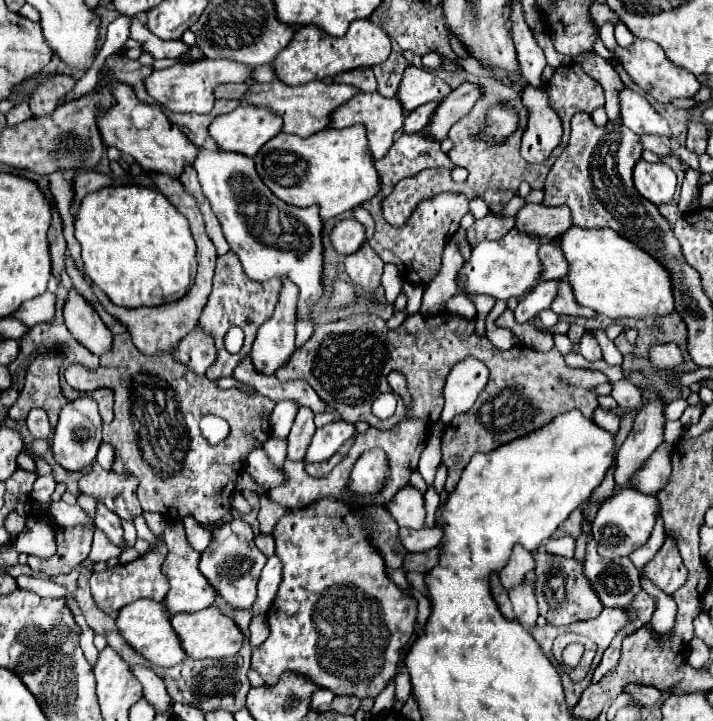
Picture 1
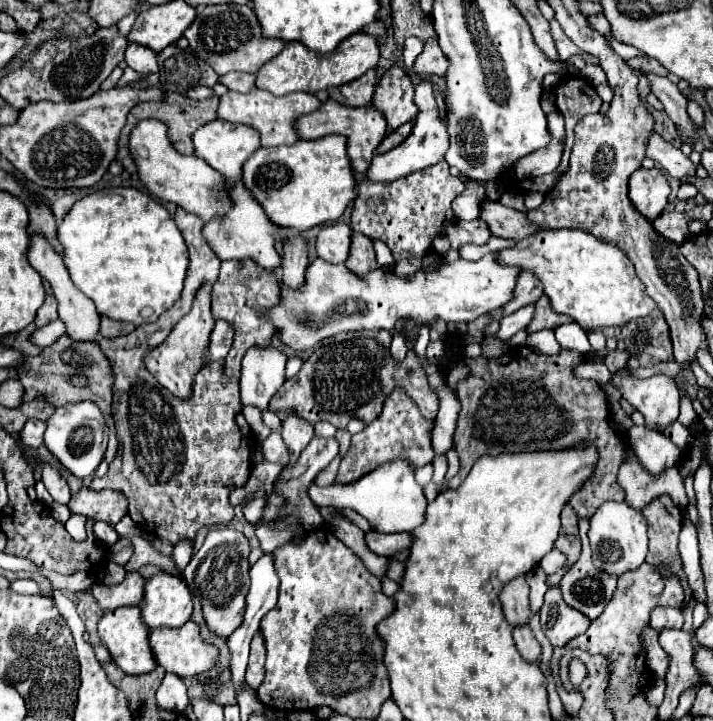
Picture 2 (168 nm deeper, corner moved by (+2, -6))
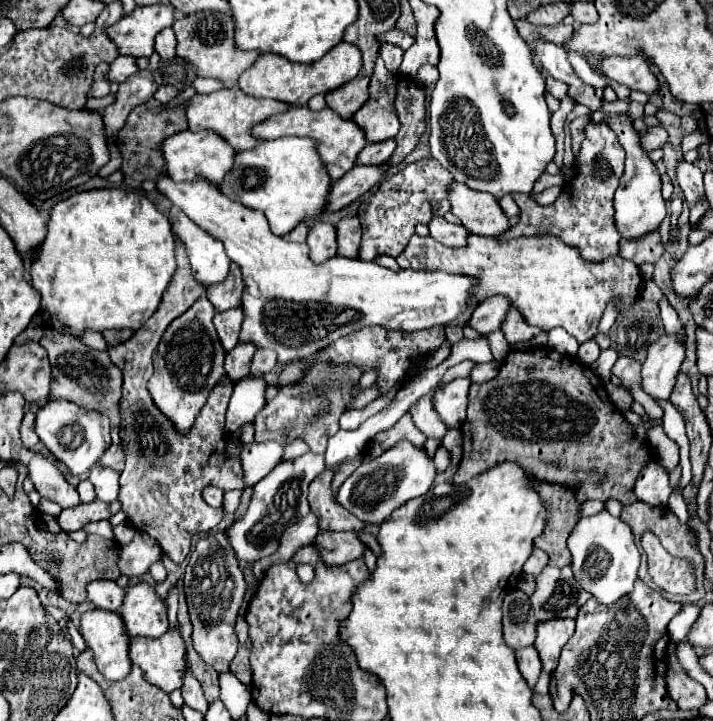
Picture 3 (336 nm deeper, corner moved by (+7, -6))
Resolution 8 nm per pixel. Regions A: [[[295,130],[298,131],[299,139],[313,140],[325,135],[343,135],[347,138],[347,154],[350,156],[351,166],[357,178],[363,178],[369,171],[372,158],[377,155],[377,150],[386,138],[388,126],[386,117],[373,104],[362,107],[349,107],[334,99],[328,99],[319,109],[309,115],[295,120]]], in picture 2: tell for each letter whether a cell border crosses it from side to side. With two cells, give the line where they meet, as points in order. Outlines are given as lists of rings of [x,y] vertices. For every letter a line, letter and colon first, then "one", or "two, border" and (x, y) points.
A: one

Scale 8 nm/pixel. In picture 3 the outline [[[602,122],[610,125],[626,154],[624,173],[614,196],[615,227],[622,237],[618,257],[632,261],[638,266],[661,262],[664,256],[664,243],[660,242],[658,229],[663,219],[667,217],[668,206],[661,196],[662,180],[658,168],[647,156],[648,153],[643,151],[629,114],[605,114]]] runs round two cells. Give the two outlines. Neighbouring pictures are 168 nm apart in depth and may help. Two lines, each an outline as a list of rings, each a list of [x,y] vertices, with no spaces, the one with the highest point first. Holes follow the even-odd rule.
[[[605,114],[602,122],[610,125],[626,154],[624,173],[614,196],[615,227],[623,239],[639,239],[644,235],[658,231],[659,225],[667,217],[668,206],[661,196],[662,180],[660,173],[655,163],[647,156],[648,153],[643,151],[639,135],[633,128],[633,120],[629,114]]]
[[[658,231],[649,233],[635,240],[621,239],[618,257],[632,261],[640,266],[644,263],[654,264],[661,262],[664,256],[664,243],[660,242]]]

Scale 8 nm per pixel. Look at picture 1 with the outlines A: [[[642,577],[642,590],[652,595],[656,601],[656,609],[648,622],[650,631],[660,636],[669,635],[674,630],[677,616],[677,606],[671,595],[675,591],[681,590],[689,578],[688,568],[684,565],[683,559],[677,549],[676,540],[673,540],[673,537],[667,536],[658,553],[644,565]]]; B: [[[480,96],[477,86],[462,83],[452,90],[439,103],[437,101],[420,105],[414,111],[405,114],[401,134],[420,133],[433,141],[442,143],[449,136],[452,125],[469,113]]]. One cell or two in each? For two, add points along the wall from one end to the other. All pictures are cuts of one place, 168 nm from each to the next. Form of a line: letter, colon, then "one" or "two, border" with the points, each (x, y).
A: two, border (642, 578), (648, 579), (670, 595)
B: two, border (438, 103), (431, 117), (419, 132)

